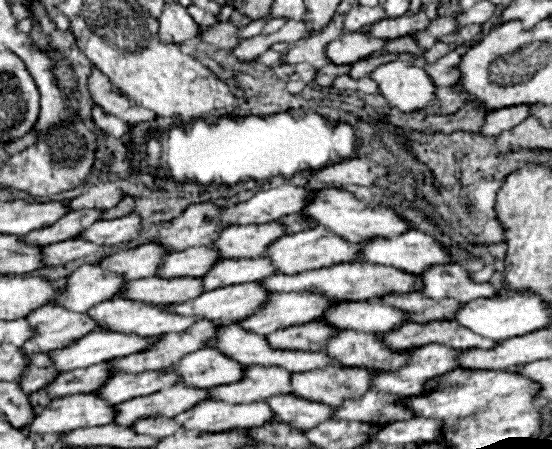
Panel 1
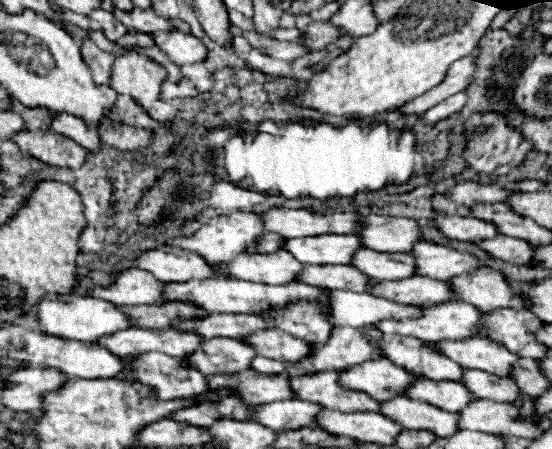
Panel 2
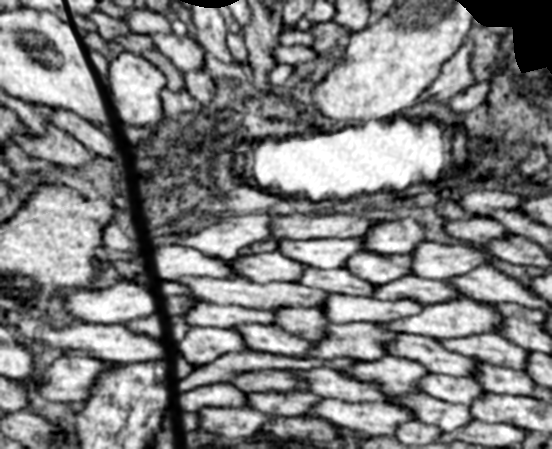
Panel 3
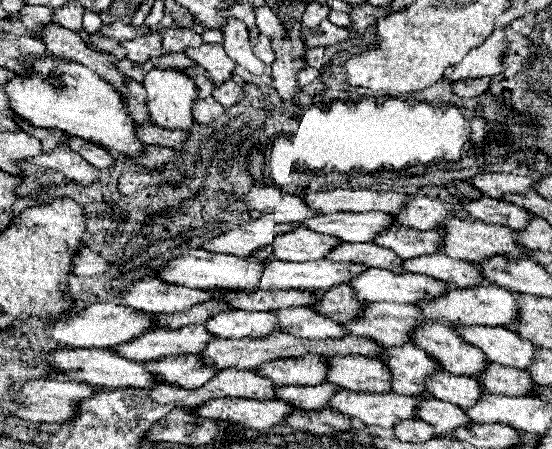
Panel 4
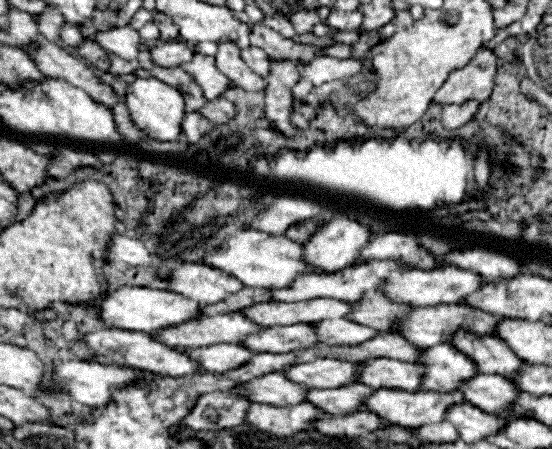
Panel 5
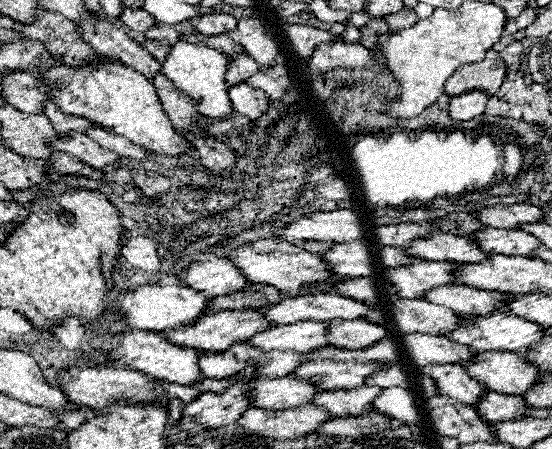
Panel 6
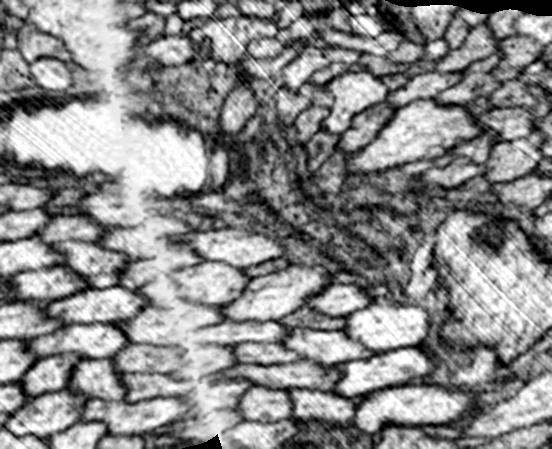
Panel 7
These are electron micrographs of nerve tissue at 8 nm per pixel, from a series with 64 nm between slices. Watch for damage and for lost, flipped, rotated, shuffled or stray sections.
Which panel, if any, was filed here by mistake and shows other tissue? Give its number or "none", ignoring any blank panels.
none

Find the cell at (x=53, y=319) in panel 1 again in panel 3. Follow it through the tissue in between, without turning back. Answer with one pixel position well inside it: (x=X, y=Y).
(x=523, y=328)

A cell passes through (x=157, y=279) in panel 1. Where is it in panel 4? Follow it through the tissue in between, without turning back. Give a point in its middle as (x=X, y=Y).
(x=452, y=273)

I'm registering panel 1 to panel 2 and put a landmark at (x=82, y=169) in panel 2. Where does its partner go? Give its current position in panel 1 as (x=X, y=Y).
(x=487, y=160)

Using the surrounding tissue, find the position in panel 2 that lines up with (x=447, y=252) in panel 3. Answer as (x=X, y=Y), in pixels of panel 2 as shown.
(x=459, y=251)

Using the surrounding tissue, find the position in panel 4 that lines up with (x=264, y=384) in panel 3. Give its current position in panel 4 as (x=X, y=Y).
(x=273, y=373)

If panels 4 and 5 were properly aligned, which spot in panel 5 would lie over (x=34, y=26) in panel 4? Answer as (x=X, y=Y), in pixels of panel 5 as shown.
(x=4, y=30)

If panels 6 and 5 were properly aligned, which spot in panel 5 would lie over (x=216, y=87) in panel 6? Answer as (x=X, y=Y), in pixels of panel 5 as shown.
(x=176, y=119)

